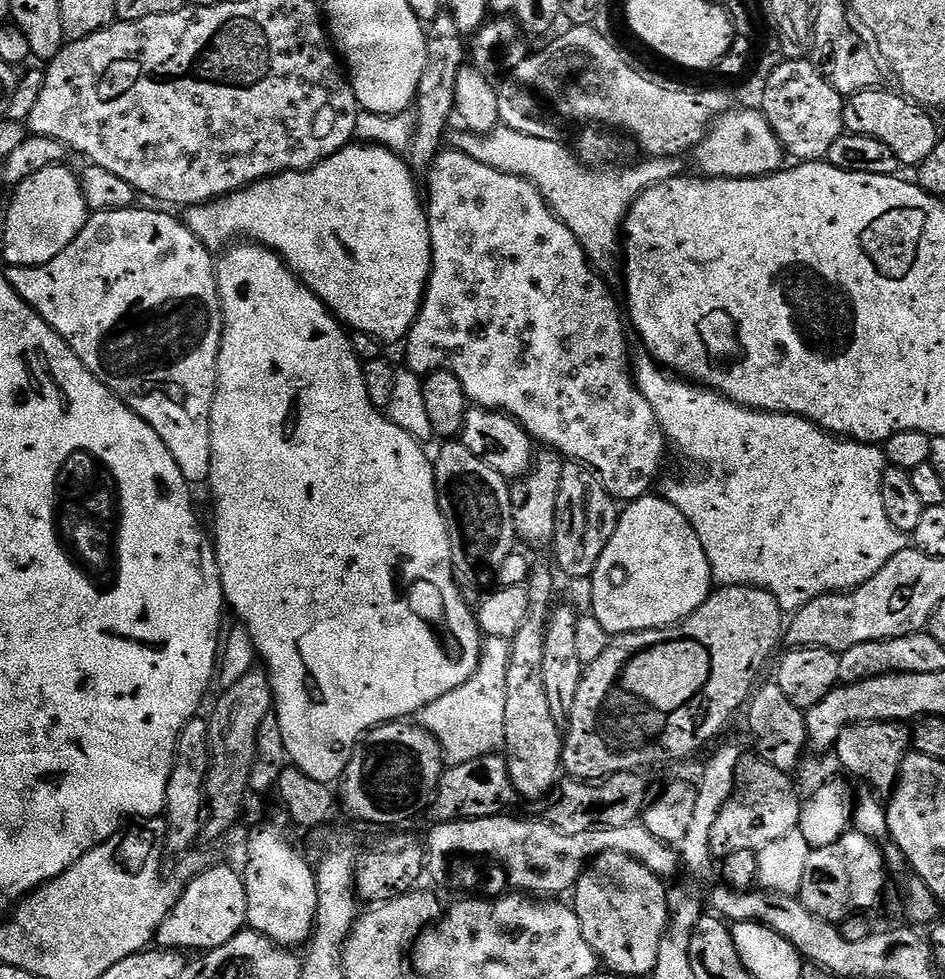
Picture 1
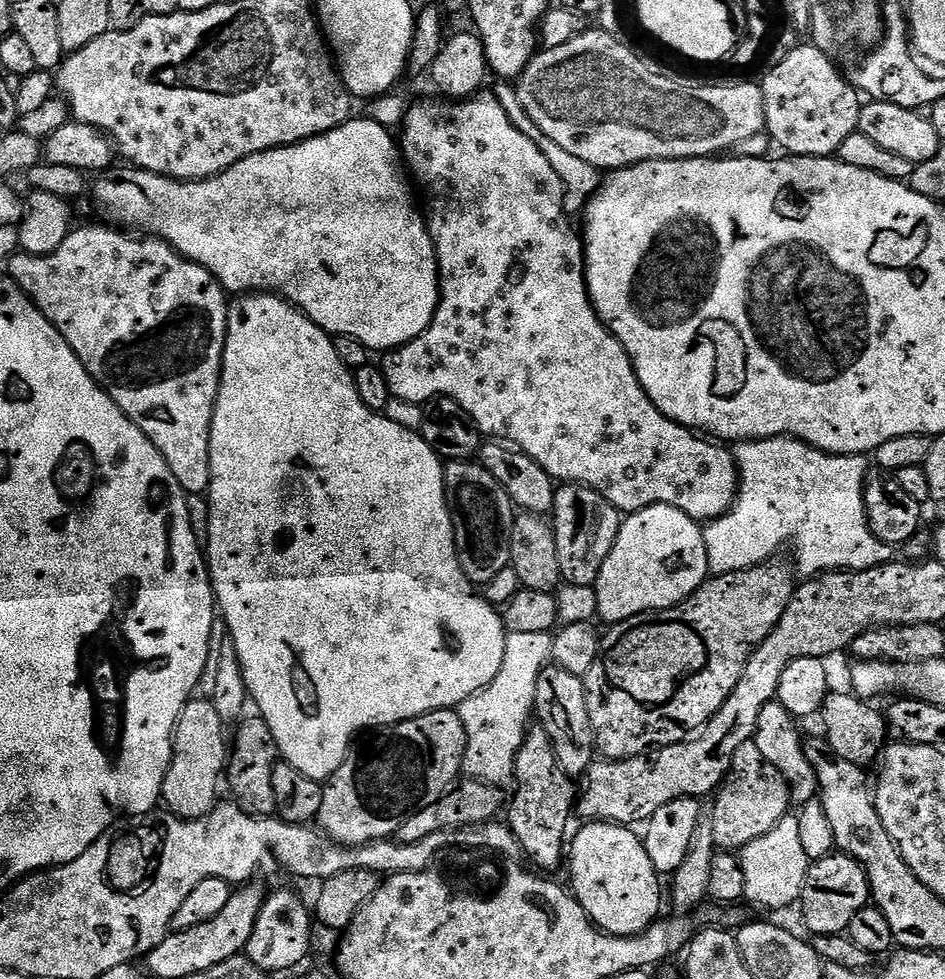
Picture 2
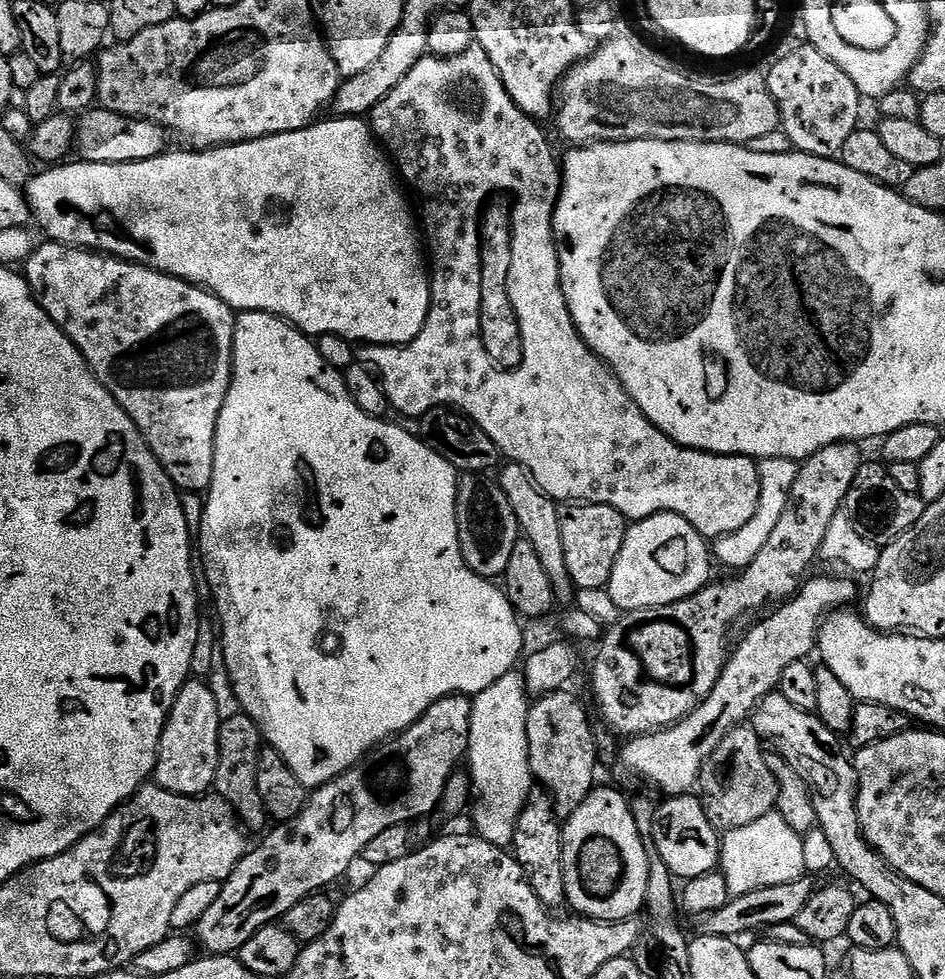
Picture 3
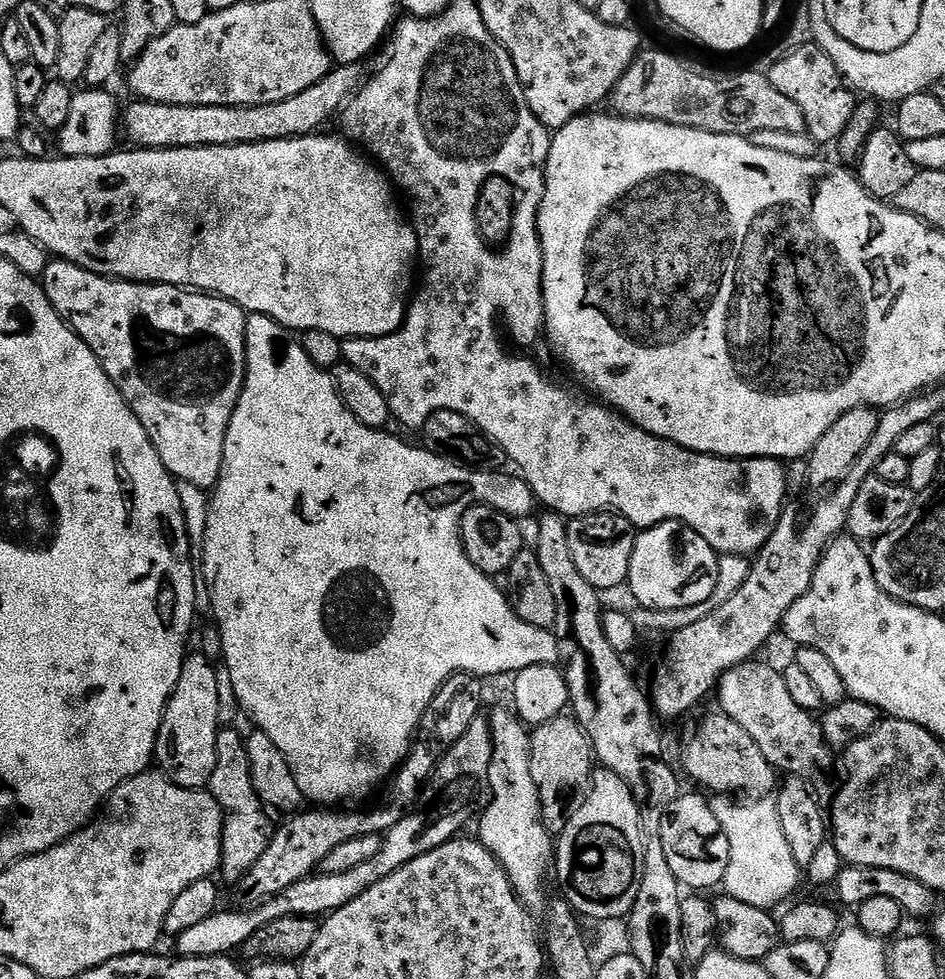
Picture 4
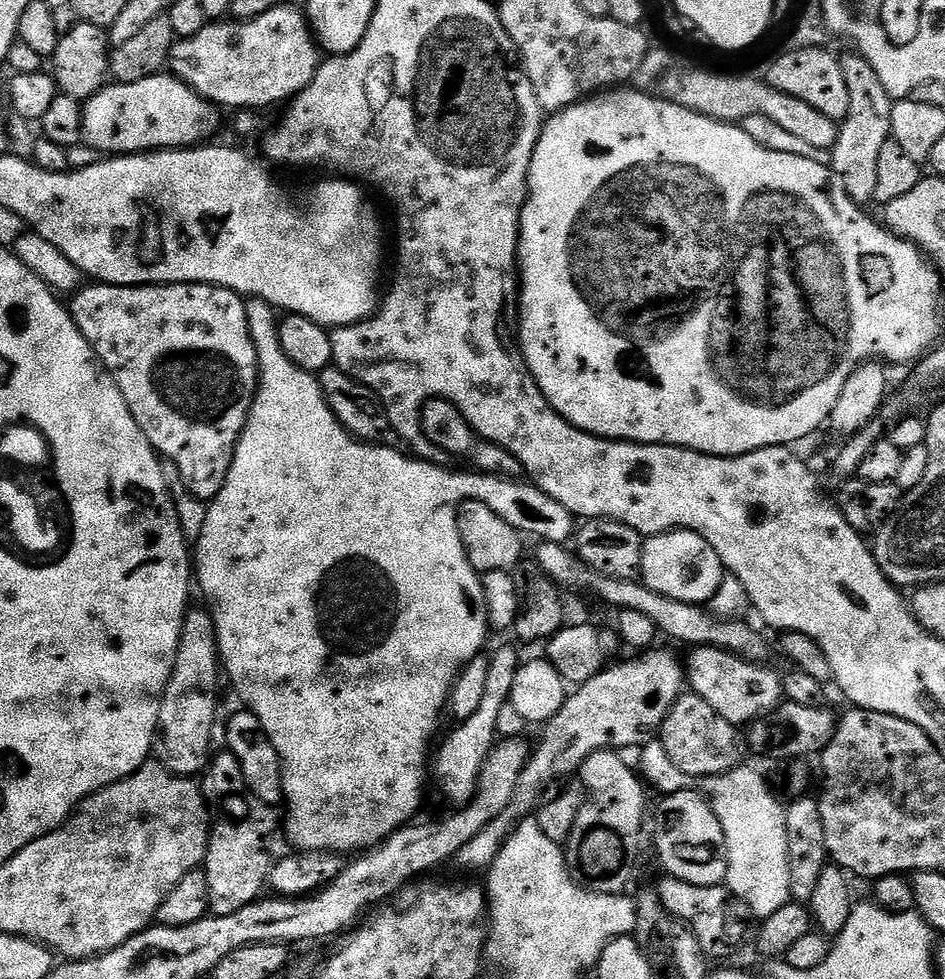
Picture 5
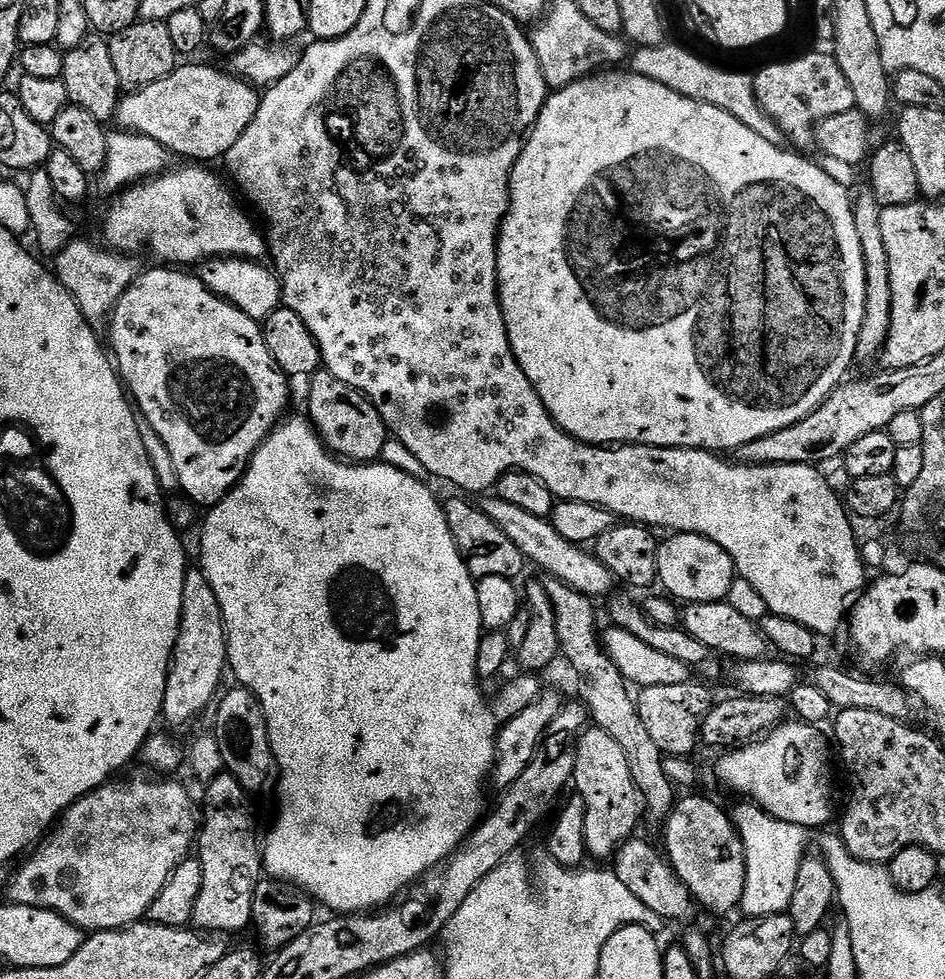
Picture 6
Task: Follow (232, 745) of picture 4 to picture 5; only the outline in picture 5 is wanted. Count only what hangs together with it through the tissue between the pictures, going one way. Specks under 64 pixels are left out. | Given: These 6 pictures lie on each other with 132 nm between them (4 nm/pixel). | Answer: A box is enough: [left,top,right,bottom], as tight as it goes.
[202,751,282,916]

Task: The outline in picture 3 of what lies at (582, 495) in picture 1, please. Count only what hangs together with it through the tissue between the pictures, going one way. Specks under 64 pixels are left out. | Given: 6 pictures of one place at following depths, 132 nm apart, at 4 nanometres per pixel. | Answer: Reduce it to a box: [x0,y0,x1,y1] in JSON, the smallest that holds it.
[560,502,629,590]

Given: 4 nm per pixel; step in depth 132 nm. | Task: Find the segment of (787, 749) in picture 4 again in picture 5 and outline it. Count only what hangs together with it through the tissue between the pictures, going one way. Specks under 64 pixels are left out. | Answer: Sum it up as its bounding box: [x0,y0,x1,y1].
[686,646,784,726]

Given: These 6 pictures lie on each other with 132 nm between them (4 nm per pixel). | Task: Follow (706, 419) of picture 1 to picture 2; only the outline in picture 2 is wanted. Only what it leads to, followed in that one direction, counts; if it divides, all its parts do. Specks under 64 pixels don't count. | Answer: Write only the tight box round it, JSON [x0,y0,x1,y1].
[703,436,893,578]

